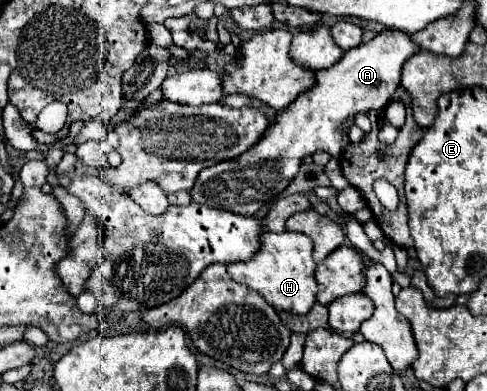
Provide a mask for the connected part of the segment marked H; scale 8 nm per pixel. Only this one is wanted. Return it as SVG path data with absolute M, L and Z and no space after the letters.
M266 231L262 235L262 247L258 255L254 255L254 259L250 261L228 263L226 265L228 275L234 281L244 283L250 289L258 291L278 311L306 315L316 303L316 293L318 293L318 283L314 279L316 263L312 259L312 249L314 249L314 243L306 235L298 235L290 231L284 231L284 233Z

